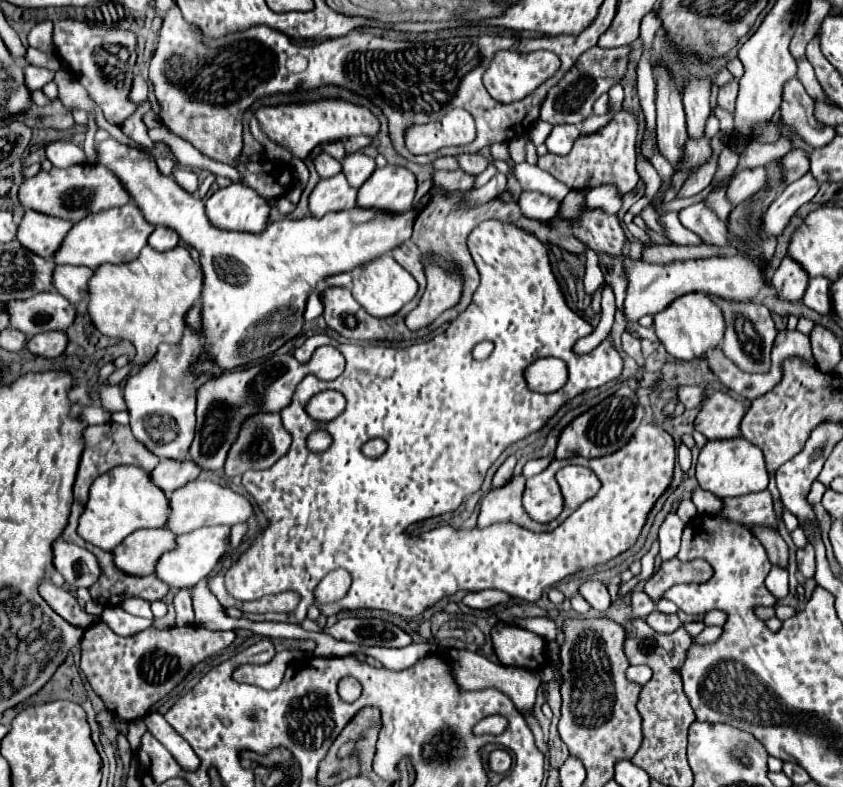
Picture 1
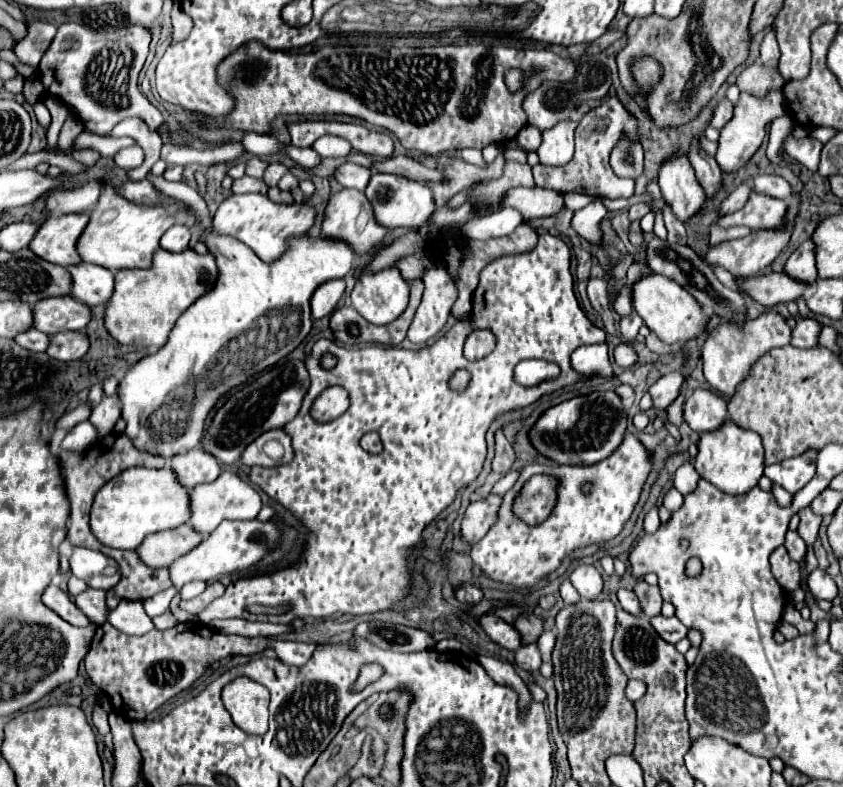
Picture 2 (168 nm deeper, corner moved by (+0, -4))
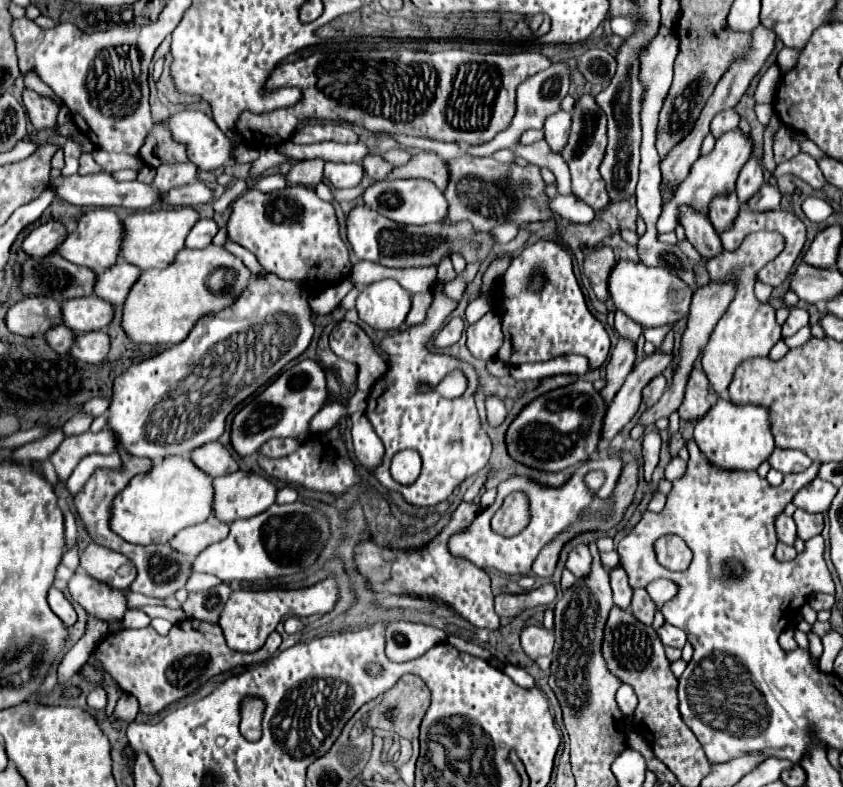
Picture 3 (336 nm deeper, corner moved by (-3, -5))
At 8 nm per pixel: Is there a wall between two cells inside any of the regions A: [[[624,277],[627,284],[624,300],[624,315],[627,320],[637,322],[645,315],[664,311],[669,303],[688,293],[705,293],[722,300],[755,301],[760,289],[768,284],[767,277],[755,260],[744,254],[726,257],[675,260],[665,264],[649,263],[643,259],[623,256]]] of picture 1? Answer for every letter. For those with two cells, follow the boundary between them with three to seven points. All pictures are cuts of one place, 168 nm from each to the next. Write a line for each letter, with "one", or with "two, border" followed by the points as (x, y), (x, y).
A: one

